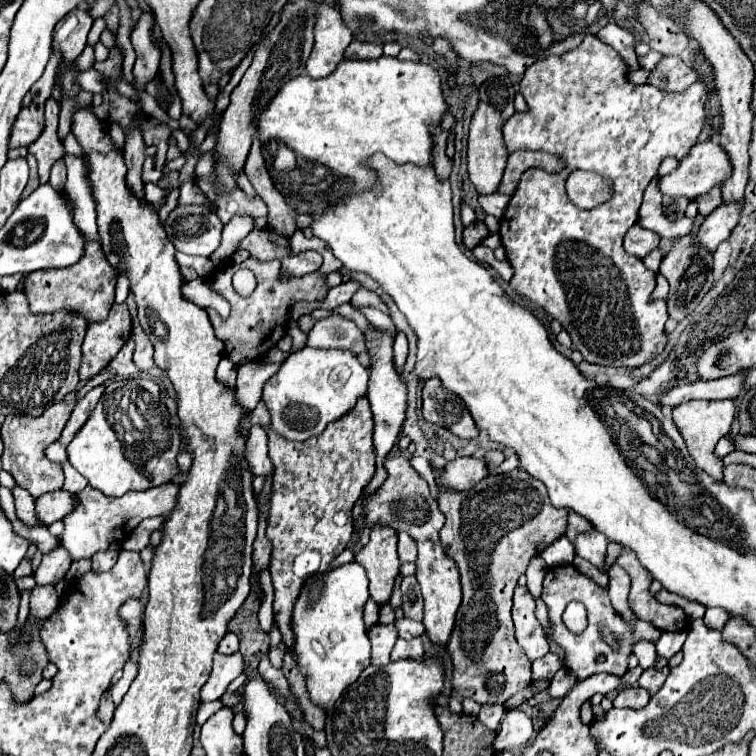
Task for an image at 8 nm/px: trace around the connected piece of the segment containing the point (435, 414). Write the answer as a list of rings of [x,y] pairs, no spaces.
[[[436,376],[424,382],[422,400],[424,400],[422,414],[428,422],[438,424],[464,440],[478,438],[478,428],[462,398],[446,390]]]

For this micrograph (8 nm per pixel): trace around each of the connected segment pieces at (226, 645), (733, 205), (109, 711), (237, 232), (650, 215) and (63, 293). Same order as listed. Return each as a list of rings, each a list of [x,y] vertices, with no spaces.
[[[226,632],[222,642],[218,644],[220,654],[234,654],[238,650],[238,636],[234,632]]]
[[[722,202],[702,222],[702,226],[698,230],[698,242],[704,248],[714,252],[718,248],[718,244],[724,242],[730,236],[730,232],[734,230],[734,226],[740,222],[742,208],[744,208],[742,202]]]
[[[110,688],[102,694],[102,700],[100,700],[100,705],[98,708],[98,718],[106,724],[112,722],[112,716],[114,716],[114,702],[110,698]]]
[[[236,216],[232,218],[226,226],[224,226],[224,232],[222,232],[222,242],[218,246],[218,252],[214,252],[214,256],[210,258],[218,268],[220,266],[226,266],[226,262],[230,260],[230,256],[236,252],[240,240],[252,230],[252,218],[244,216]]]
[[[655,177],[647,186],[643,194],[643,200],[640,206],[640,226],[660,234],[662,238],[678,238],[684,234],[690,234],[696,228],[696,218],[680,218],[676,222],[668,222],[664,218],[662,210],[663,195],[657,185]]]
[[[86,238],[86,252],[82,260],[72,264],[70,268],[58,270],[38,270],[24,278],[24,294],[28,298],[30,310],[34,314],[50,314],[58,310],[70,310],[74,316],[86,318],[88,324],[106,320],[112,304],[114,304],[114,286],[116,286],[116,270],[106,262],[102,246],[98,240]]]

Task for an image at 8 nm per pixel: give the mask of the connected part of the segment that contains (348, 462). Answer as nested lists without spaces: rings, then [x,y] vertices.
[[[360,398],[346,416],[338,418],[334,424],[328,424],[326,430],[312,440],[286,442],[274,432],[268,432],[268,448],[274,464],[266,528],[266,536],[272,542],[270,574],[274,584],[273,612],[282,632],[282,640],[288,648],[294,646],[294,636],[290,634],[291,616],[302,586],[302,578],[292,572],[294,558],[304,550],[318,550],[321,554],[319,569],[324,572],[333,559],[348,548],[354,532],[352,522],[346,526],[336,526],[332,518],[340,510],[350,514],[364,486],[374,476],[376,452],[372,444],[372,428],[370,404],[366,398]]]

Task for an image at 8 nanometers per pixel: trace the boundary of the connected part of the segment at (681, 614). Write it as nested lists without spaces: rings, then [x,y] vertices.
[[[626,548],[616,562],[628,572],[632,580],[628,602],[640,620],[646,620],[660,630],[686,630],[688,626],[686,612],[678,606],[666,606],[658,602],[654,594],[650,594],[652,576],[650,572],[646,572],[646,568],[642,568],[634,552]]]

